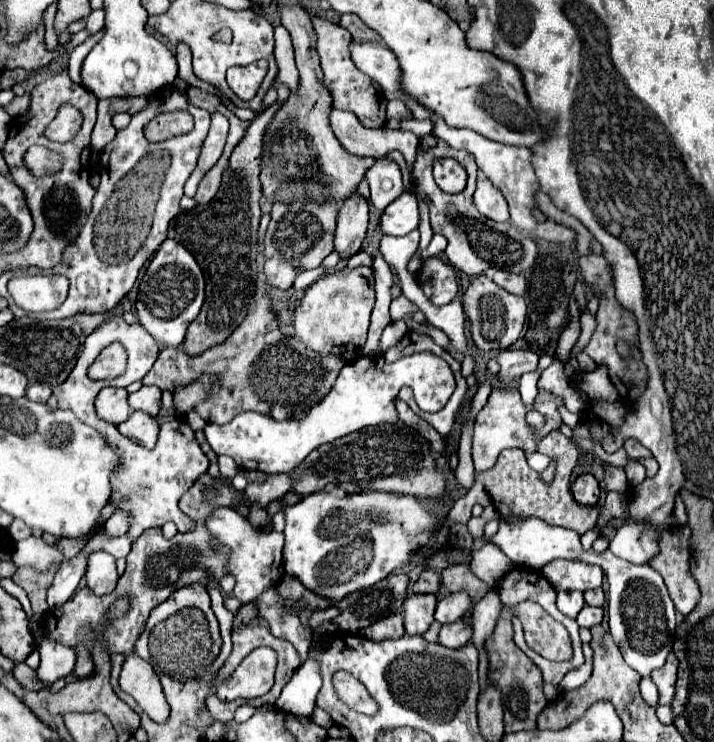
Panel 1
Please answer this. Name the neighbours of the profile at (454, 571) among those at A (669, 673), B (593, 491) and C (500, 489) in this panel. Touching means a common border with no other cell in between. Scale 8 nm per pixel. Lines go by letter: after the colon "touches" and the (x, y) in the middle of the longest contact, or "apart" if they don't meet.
A: apart
B: apart
C: apart

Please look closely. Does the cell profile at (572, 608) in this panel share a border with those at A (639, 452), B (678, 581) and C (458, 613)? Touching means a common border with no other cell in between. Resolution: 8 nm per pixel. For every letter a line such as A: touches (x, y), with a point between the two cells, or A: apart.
A: apart
B: apart
C: apart

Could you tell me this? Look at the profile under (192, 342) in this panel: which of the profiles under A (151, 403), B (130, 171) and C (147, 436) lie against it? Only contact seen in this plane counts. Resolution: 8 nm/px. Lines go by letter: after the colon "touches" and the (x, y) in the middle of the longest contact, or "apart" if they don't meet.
A: apart
B: touches (169, 224)
C: apart

